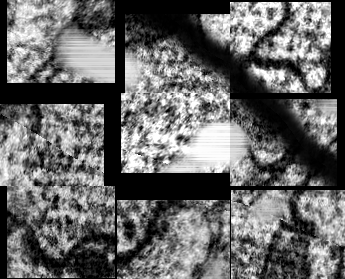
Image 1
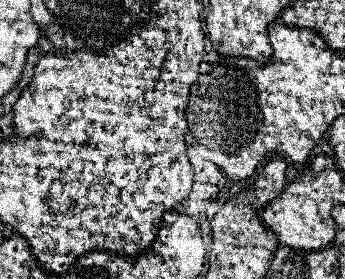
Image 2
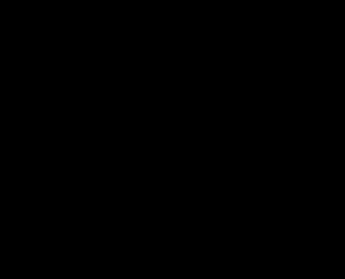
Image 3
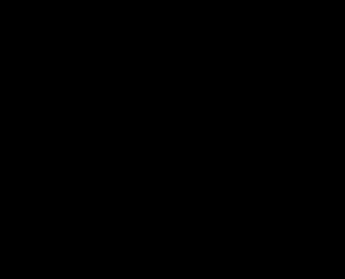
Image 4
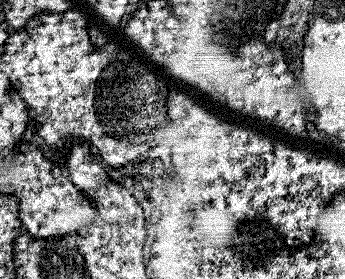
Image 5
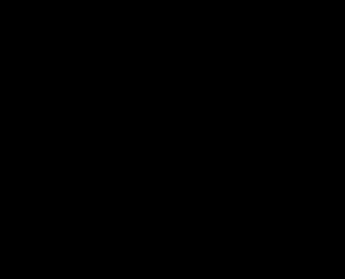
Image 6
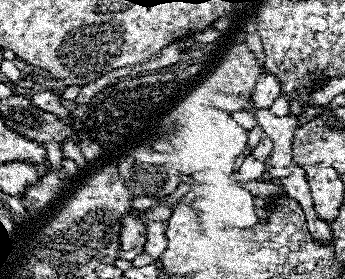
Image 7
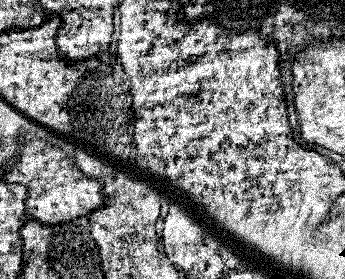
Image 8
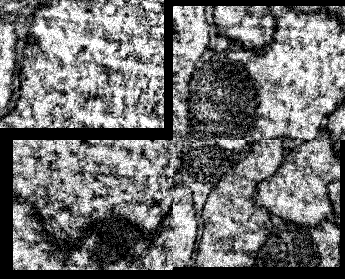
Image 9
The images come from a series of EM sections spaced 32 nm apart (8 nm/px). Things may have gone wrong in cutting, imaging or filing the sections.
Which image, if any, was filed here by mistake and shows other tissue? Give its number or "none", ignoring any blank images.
7

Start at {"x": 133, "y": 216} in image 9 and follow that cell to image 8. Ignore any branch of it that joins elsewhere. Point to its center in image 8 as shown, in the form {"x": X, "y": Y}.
{"x": 216, "y": 169}

